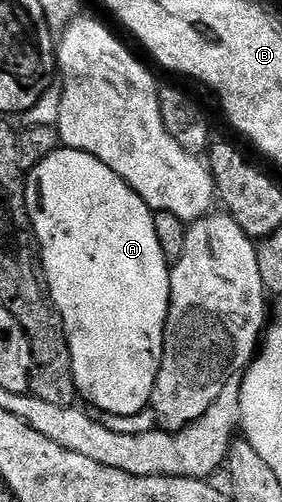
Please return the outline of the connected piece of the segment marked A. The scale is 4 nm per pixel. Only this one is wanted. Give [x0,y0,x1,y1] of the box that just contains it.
[25,147,171,414]

